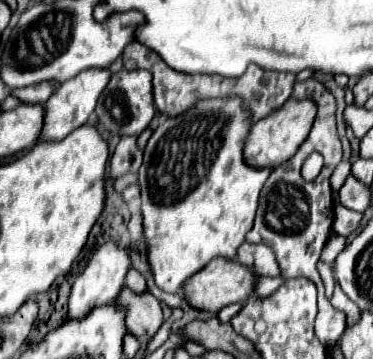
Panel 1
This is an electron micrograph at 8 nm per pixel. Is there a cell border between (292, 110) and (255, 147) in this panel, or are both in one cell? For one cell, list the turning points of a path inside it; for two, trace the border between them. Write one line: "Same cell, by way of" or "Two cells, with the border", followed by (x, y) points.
Same cell, by way of (264, 127)

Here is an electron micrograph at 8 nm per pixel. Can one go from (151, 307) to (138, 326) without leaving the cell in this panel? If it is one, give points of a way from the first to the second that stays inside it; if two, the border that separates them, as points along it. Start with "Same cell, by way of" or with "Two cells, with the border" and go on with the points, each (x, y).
Same cell, by way of (143, 316)

